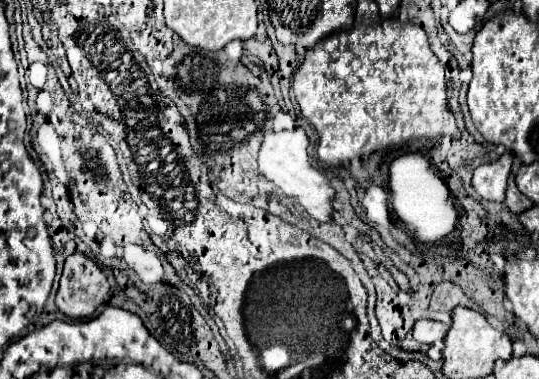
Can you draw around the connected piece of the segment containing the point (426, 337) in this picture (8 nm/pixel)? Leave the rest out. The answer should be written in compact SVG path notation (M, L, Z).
M423 318L415 324L413 328L413 336L415 340L423 342L423 344L433 344L437 340L443 340L445 334L449 330L449 324L443 324L443 322L435 322L435 320L429 320L429 318Z

